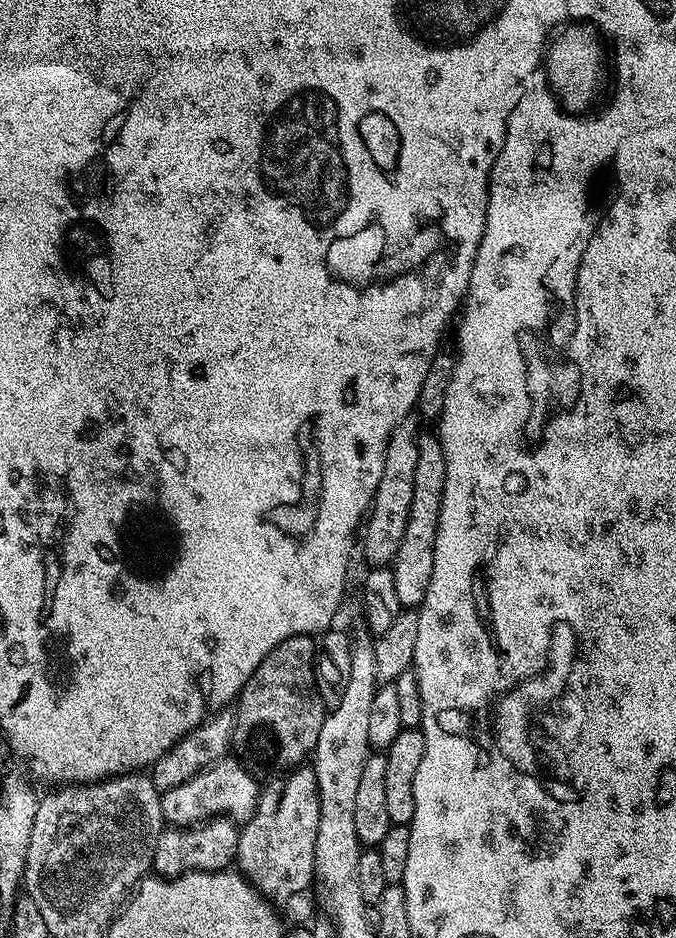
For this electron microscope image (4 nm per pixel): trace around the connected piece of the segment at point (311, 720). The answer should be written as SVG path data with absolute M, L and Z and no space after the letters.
M310 636L286 638L254 670L234 704L236 725L232 752L253 774L283 774L307 761L316 750L326 709L316 689L316 640Z

